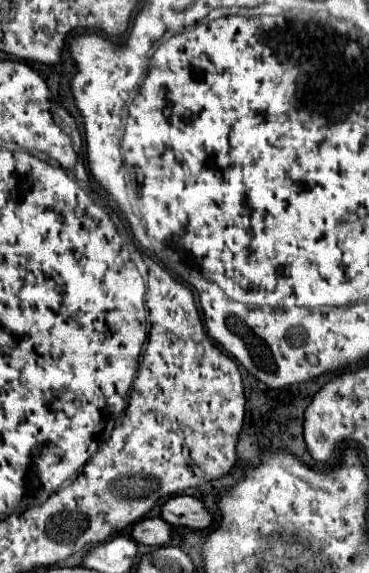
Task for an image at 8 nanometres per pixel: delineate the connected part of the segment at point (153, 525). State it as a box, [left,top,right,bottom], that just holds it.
[131,517,173,547]

